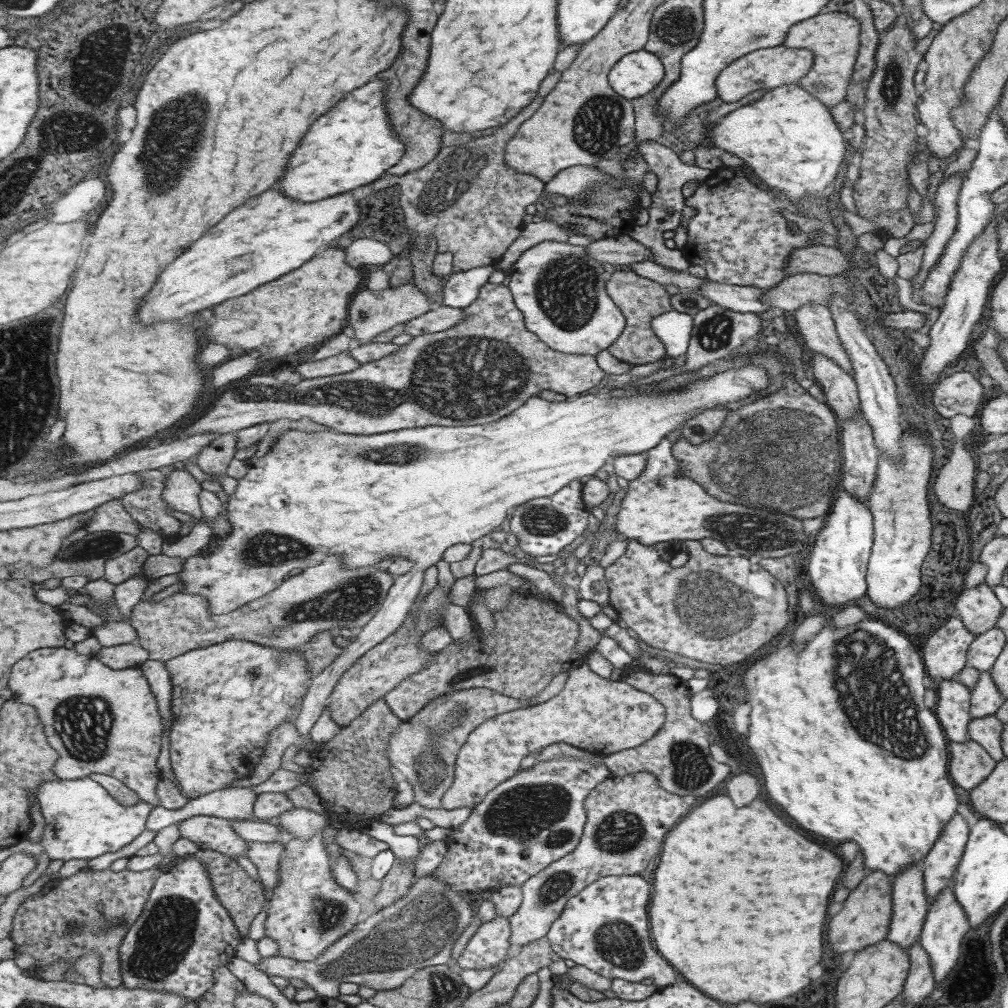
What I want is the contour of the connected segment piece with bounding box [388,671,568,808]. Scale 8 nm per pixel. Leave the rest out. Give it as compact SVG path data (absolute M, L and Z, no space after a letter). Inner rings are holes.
M568 671L556 674L535 697L524 702L487 687L455 689L433 699L408 721L403 721L399 730L393 734L393 738L388 742L388 757L399 777L407 779L414 787L414 800L425 808L443 807L442 798L445 798L445 793L452 787L455 782L454 778L457 778L457 761L460 750L464 748L464 744L471 734L490 718L520 709L522 706L536 705L542 703L545 699L553 698L562 689L567 680L567 675Z

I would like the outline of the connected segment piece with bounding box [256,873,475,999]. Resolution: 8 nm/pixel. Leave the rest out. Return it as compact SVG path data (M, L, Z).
M434 874L416 879L408 894L389 908L372 914L355 930L337 940L319 960L299 962L282 955L264 958L257 968L267 975L283 979L301 979L318 997L335 998L345 982L369 986L375 990L395 990L427 966L442 966L453 958L453 944L473 920L471 900L462 898L461 890L454 890Z

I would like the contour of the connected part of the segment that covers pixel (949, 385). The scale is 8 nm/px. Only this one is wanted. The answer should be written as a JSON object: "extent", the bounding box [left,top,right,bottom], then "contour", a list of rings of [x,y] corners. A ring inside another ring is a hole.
{"extent":[932,371,985,418],"contour":[[[969,371],[945,376],[938,380],[932,390],[933,406],[943,418],[951,418],[956,414],[973,416],[985,396],[981,384]]]}

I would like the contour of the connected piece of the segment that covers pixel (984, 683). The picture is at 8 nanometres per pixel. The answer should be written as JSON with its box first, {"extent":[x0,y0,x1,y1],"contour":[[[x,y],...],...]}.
{"extent":[969,671,1004,719],"contour":[[[989,671],[980,672],[975,684],[969,689],[971,719],[993,715],[1004,701]]]}

